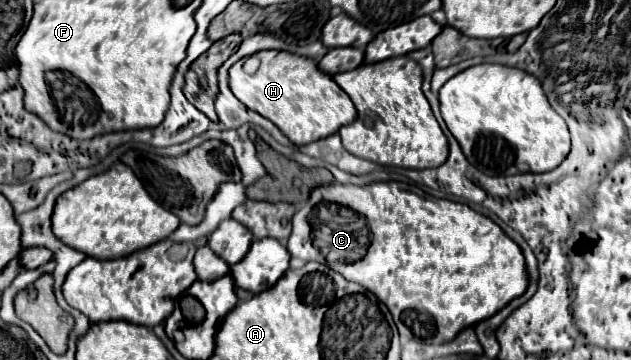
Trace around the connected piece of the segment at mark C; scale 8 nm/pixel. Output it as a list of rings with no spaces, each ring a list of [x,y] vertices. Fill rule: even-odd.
[[[330,182],[330,184],[320,184],[310,192],[310,198],[302,204],[300,210],[296,210],[294,218],[292,218],[292,234],[288,238],[288,252],[296,258],[302,258],[304,262],[322,262],[330,268],[334,268],[334,272],[342,274],[346,280],[356,282],[360,286],[364,286],[368,292],[372,292],[382,304],[386,304],[386,308],[390,310],[394,324],[400,332],[400,336],[416,340],[416,342],[424,342],[424,344],[444,344],[450,342],[462,328],[466,326],[474,326],[480,320],[486,320],[490,316],[494,316],[500,308],[504,308],[512,298],[524,294],[526,286],[528,286],[528,276],[526,276],[526,264],[524,264],[524,256],[520,246],[510,240],[502,228],[498,224],[494,224],[490,218],[482,216],[480,212],[472,210],[466,204],[456,204],[450,200],[440,200],[434,198],[426,192],[422,192],[420,188],[408,184],[408,190],[400,188],[398,182],[372,182],[366,186],[354,186],[354,184],[340,184],[340,182]]]

